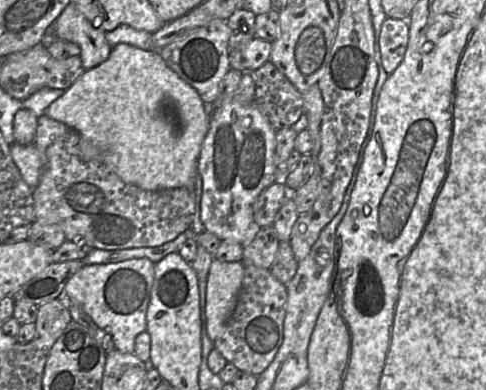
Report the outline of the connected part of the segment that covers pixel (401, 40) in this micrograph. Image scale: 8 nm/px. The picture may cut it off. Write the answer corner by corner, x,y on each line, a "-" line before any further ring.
387,17
382,23
379,45
385,71
391,74
404,58
409,41
407,20

